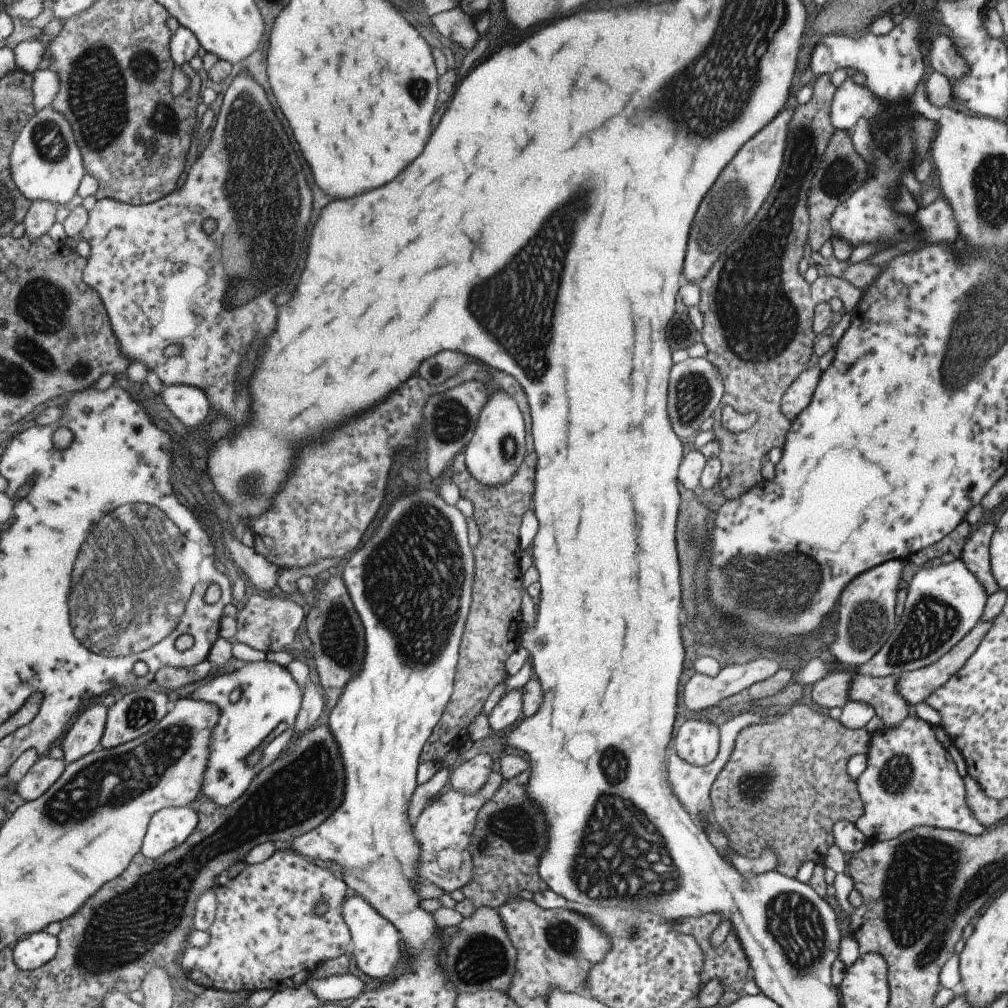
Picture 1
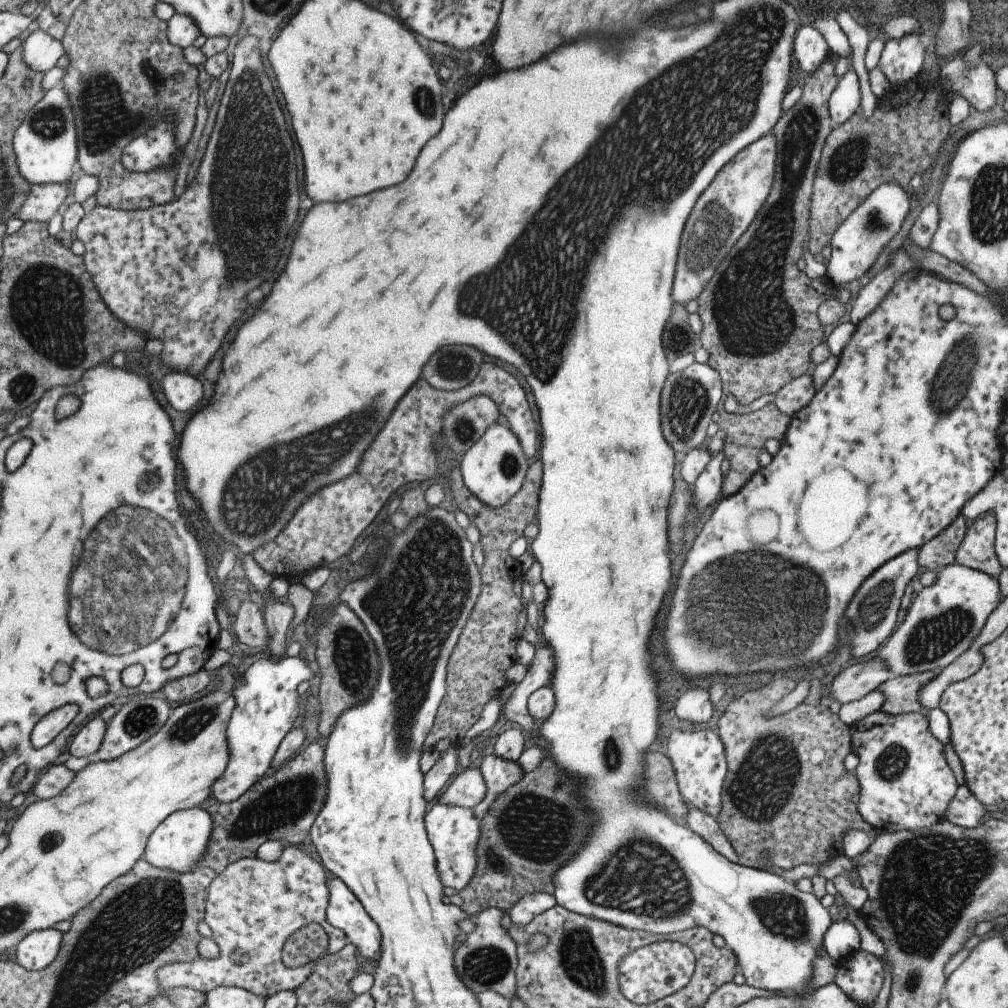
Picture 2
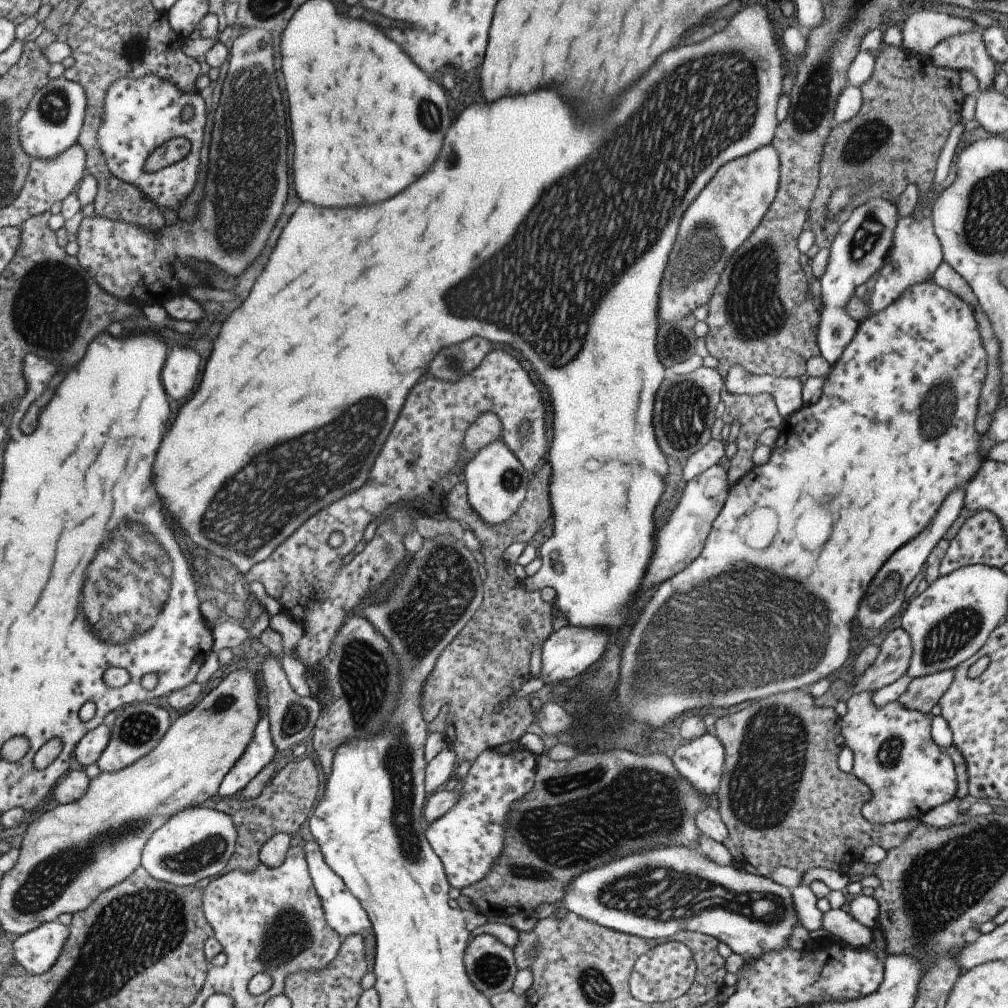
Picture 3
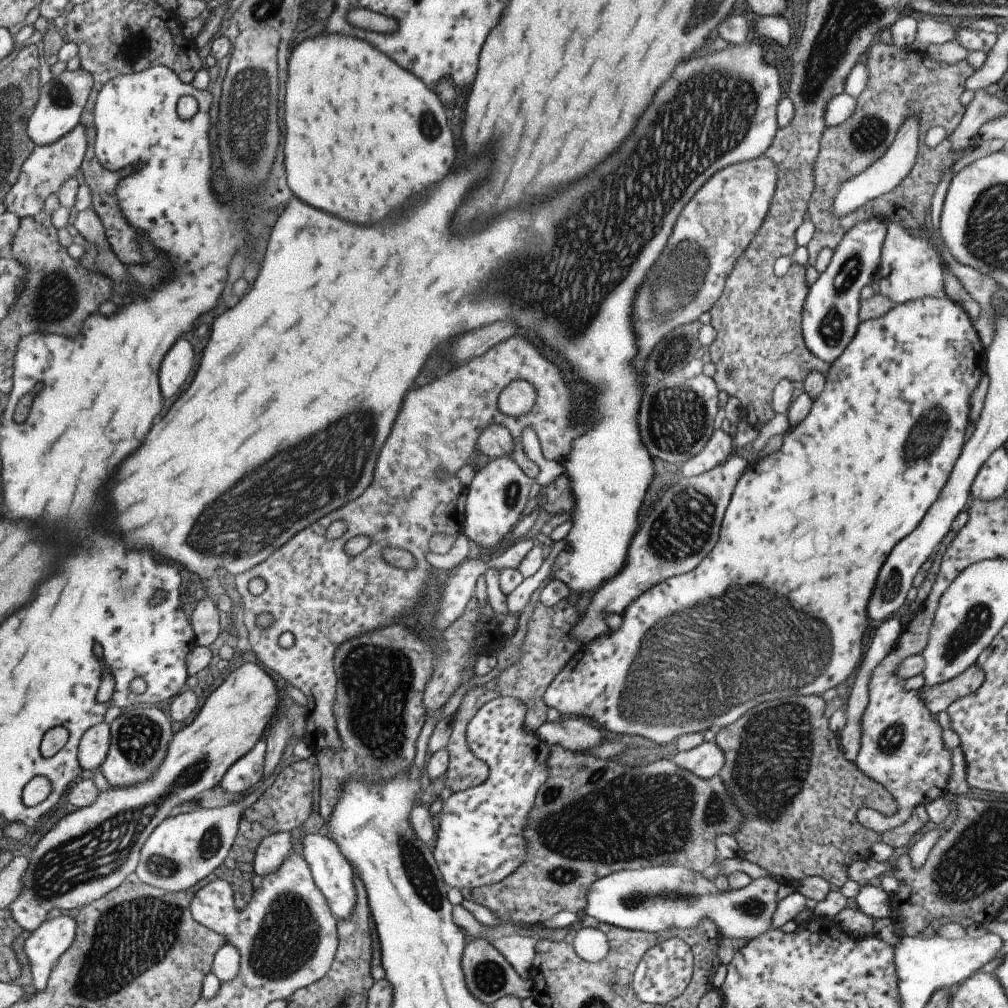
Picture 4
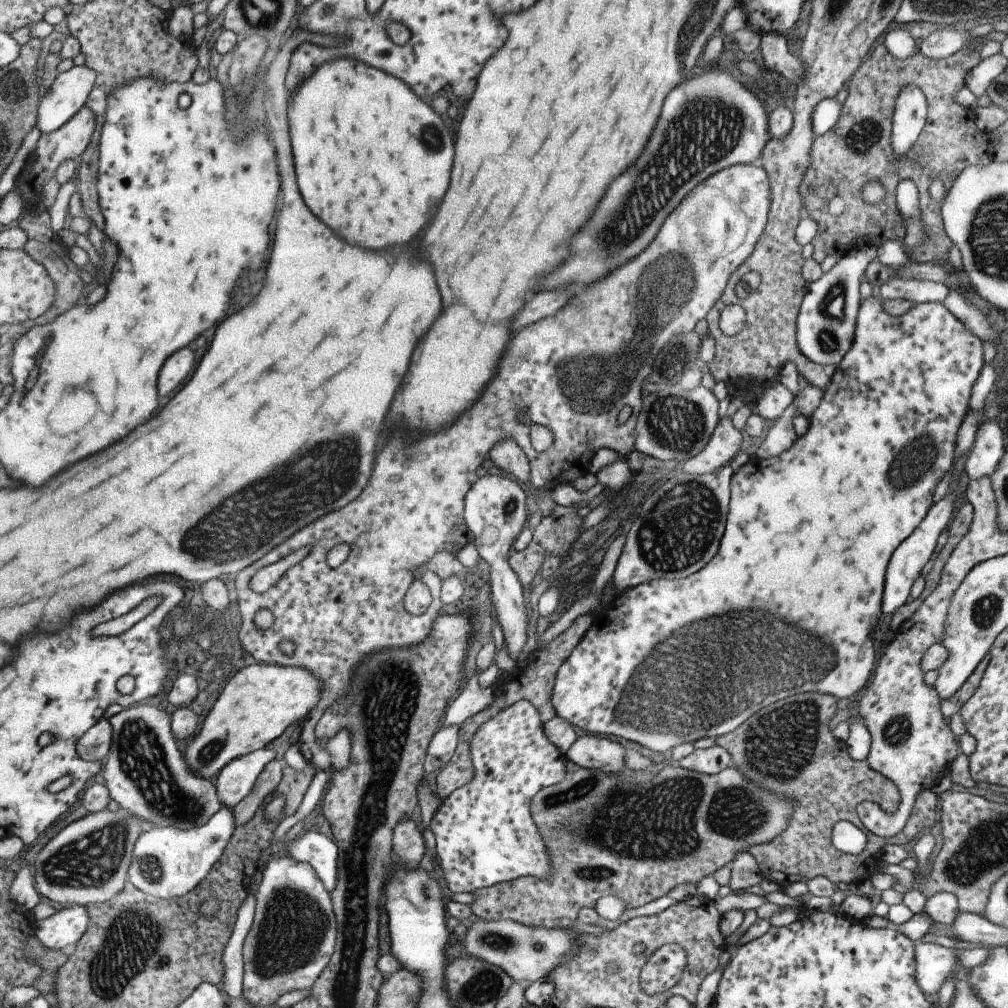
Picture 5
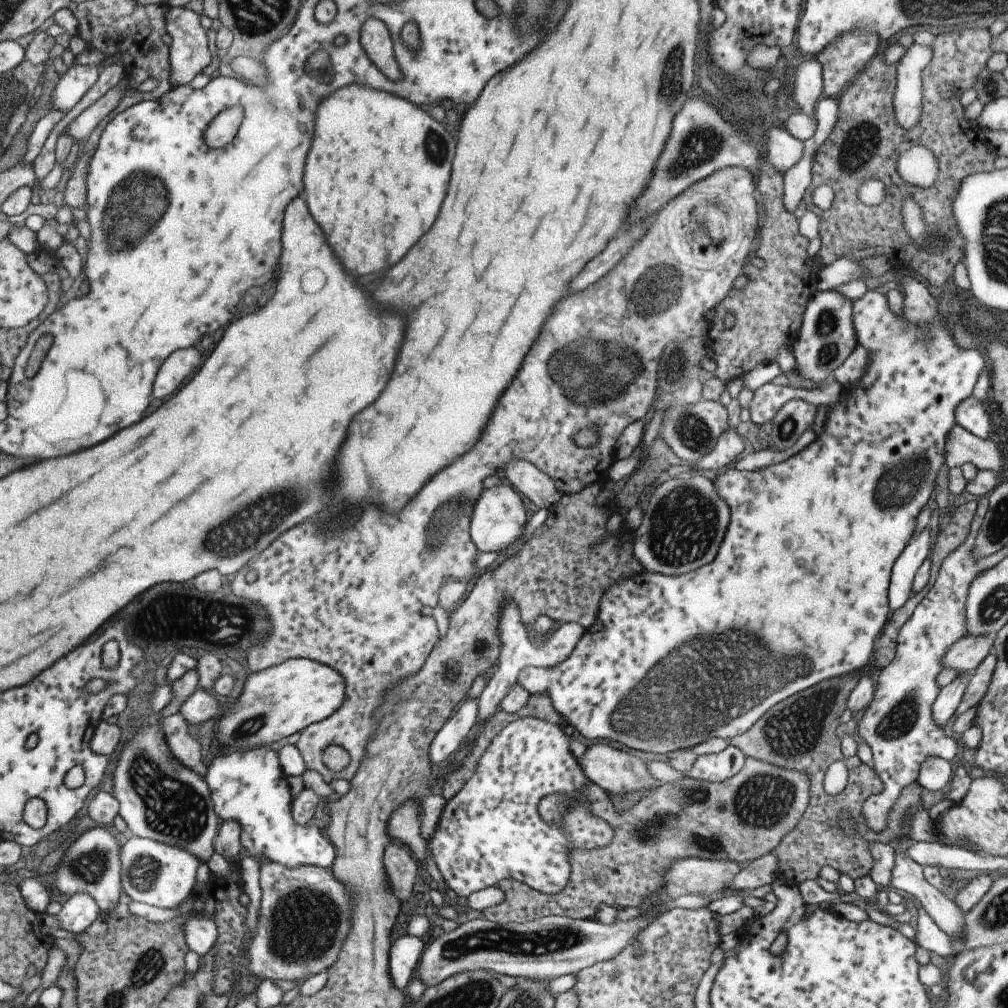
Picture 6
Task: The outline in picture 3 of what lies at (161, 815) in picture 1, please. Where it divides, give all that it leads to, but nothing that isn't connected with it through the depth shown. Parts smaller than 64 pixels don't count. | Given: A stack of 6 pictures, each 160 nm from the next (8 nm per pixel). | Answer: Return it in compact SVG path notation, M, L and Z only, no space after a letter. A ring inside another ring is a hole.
M191 807L174 814L150 838L143 852L143 866L157 880L178 887L191 886L223 874L234 857L237 844L238 826L230 814L216 808Z

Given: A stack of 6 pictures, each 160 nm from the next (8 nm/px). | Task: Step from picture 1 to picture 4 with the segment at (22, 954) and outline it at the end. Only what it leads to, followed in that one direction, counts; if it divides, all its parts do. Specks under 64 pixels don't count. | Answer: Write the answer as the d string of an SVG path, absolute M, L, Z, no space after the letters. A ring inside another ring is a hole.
M63 914L47 919L26 941L23 946L31 966L33 986L41 992L47 988L53 967L67 952L77 938L76 917Z

